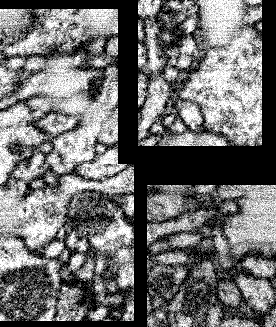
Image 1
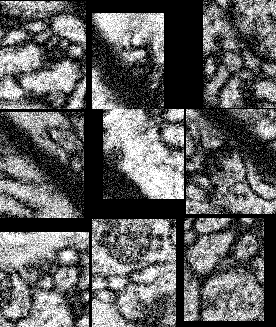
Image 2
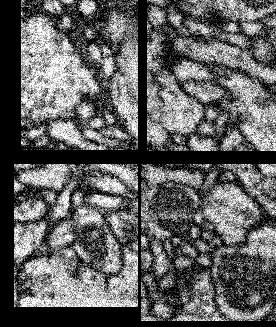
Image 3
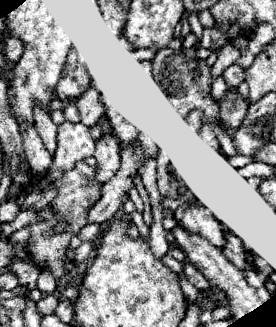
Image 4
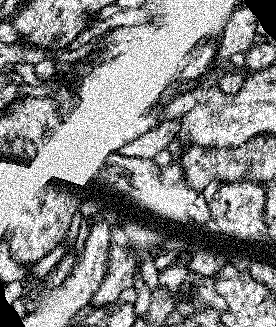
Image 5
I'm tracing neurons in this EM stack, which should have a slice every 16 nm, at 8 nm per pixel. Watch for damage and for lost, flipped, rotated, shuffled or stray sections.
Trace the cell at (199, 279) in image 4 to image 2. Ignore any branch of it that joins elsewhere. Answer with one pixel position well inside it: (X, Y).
(17, 36)

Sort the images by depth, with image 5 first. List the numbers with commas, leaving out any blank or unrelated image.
5, 4, 3, 2, 1

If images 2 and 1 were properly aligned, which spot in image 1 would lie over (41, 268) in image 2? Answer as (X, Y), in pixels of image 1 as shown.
(160, 286)

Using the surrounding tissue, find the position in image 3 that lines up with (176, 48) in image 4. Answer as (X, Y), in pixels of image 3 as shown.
(194, 216)

